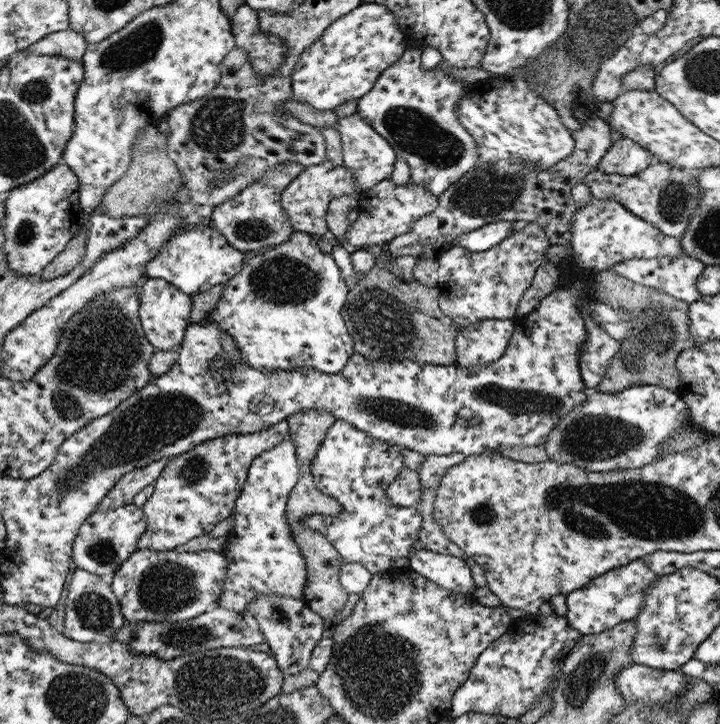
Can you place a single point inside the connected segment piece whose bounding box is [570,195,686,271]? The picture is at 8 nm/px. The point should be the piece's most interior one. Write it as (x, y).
(603, 233)

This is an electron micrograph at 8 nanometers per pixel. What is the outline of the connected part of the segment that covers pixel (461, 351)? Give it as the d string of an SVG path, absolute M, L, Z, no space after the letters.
M480 319L459 327L455 362L461 366L490 366L500 360L514 334L511 320Z

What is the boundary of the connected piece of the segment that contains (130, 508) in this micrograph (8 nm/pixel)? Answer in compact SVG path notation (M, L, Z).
M134 503L92 513L79 528L72 546L72 560L78 569L98 576L116 574L118 568L137 550L136 541L144 533L148 522L141 507Z

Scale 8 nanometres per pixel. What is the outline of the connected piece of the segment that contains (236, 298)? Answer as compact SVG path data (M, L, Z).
M294 231L289 240L254 255L244 267L224 283L223 294L210 318L236 342L242 362L260 372L312 368L322 374L336 374L346 366L353 349L352 336L341 315L349 288L334 257L320 251L320 237Z

